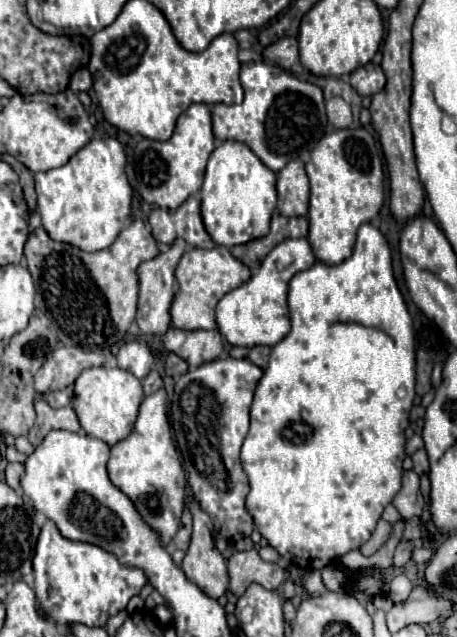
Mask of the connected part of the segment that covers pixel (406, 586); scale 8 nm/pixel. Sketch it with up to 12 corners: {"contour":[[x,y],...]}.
{"contour":[[404,574],[390,583],[389,597],[404,602],[413,585]]}

